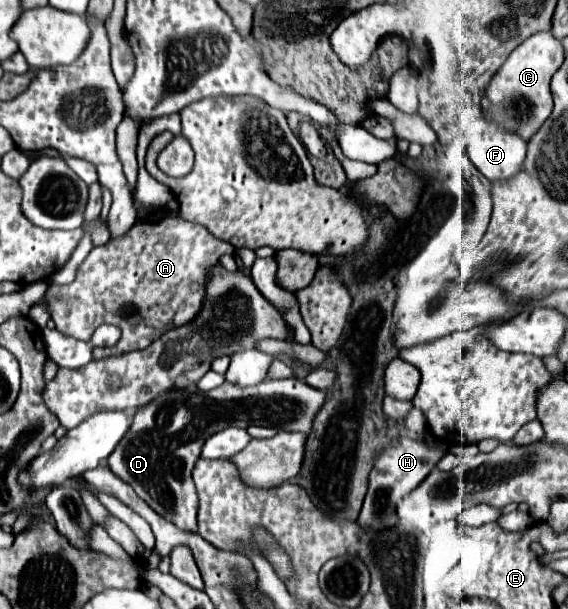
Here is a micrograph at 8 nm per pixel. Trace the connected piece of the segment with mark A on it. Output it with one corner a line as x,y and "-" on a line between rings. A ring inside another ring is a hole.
165,217
159,223
137,221
133,229
119,237
111,239
101,247
93,247
87,259
77,269
77,277
69,285
53,285
45,293
45,301
51,309
51,319
57,323
57,331
63,335
89,341
93,331
103,325
117,325
121,329
121,339
115,347
95,347
93,359
107,359
113,355
125,355
129,351
139,351
157,341
167,329
185,325
191,321
195,313
199,313
199,305
203,301
203,285
207,281
207,269
219,263
221,255
233,255
233,245
213,237
203,225
187,223
181,217

